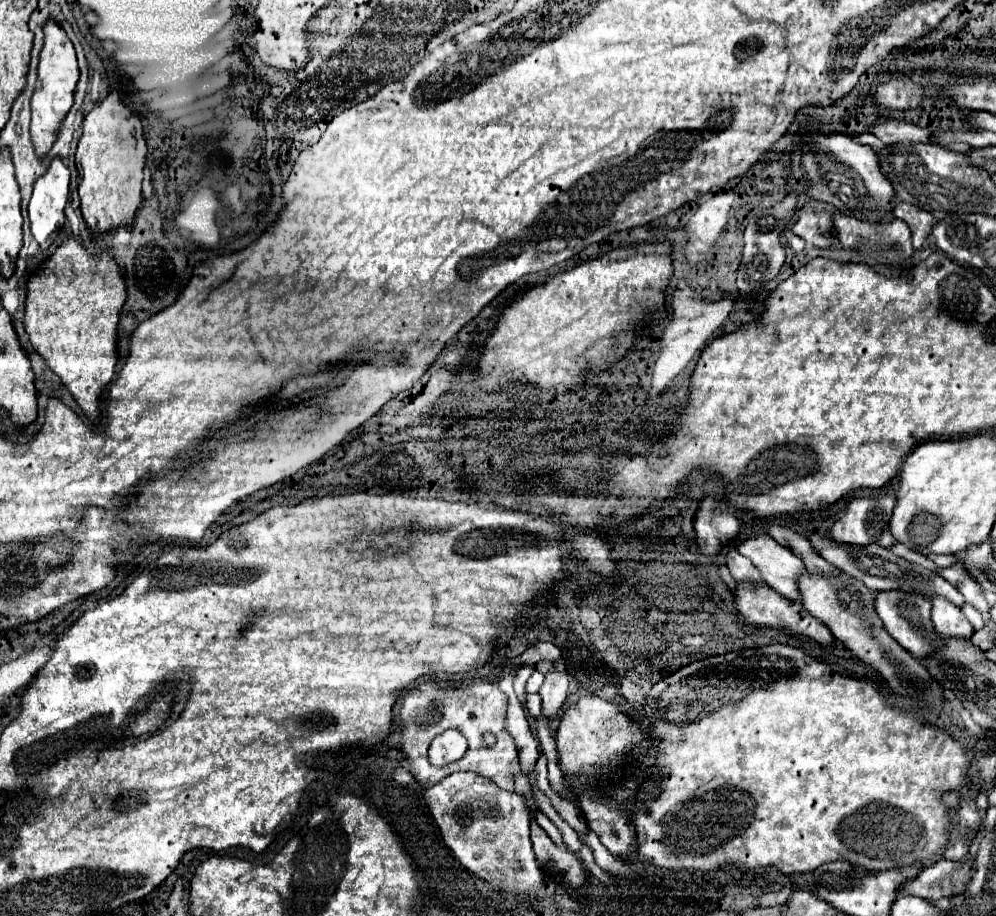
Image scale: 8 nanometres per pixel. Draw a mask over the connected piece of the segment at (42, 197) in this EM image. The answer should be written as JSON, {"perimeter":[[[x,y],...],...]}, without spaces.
{"perimeter":[[[60,156],[52,158],[48,170],[34,182],[28,214],[32,234],[42,250],[46,250],[54,242],[56,238],[54,232],[64,224],[68,182],[70,182],[70,170],[66,168]]]}

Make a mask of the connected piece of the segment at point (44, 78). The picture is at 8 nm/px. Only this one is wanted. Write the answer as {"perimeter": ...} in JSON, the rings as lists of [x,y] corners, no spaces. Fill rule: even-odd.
{"perimeter":[[[48,20],[44,24],[44,46],[40,52],[40,62],[38,62],[38,78],[36,78],[36,88],[30,100],[32,106],[32,124],[30,124],[30,134],[32,142],[36,146],[38,156],[44,156],[58,134],[60,122],[64,120],[66,112],[70,110],[74,102],[74,90],[78,82],[78,64],[76,64],[76,54],[70,38],[62,30],[62,26],[54,20]]]}

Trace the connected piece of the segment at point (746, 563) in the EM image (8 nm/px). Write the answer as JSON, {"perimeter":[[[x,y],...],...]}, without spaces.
{"perimeter":[[[730,548],[726,552],[726,566],[728,566],[728,570],[730,570],[734,580],[764,582],[764,580],[760,580],[760,574],[758,574],[756,566],[752,566],[752,562],[748,558],[744,558],[742,554],[738,554],[734,548]]]}

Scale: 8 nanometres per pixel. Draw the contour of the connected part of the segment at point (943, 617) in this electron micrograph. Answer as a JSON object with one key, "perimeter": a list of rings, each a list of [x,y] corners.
{"perimeter":[[[942,596],[932,598],[932,622],[938,634],[948,634],[956,638],[970,638],[974,634],[970,622],[964,618],[960,608]]]}

